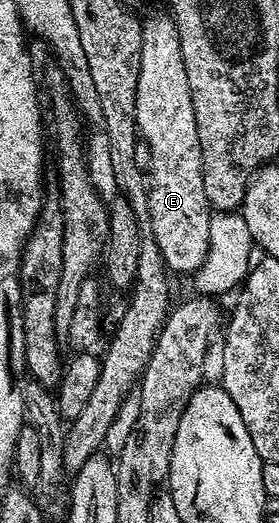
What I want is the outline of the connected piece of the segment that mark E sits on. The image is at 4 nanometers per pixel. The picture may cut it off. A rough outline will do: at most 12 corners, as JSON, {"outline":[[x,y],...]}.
{"outline":[[172,16],[144,17],[135,118],[153,241],[172,273],[211,209]]}

